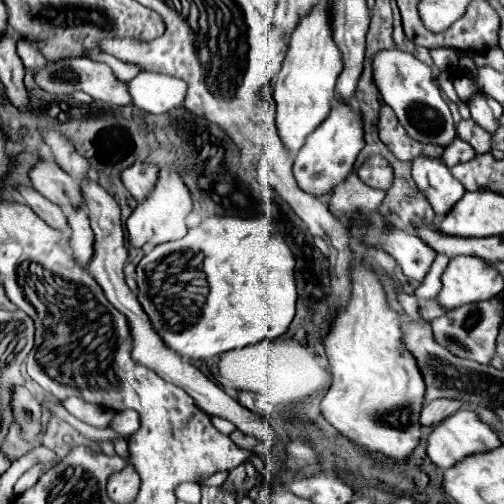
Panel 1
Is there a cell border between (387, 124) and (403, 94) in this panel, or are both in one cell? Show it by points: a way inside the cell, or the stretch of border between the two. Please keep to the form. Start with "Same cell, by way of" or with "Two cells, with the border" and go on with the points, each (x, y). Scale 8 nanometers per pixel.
Two cells, with the border (385, 103), (395, 112), (398, 122), (404, 127), (404, 130), (406, 130), (410, 138), (413, 138), (418, 142), (439, 144), (443, 147)

